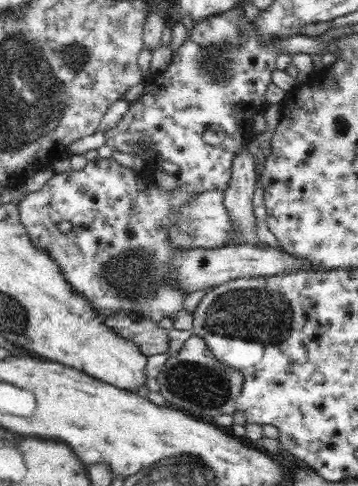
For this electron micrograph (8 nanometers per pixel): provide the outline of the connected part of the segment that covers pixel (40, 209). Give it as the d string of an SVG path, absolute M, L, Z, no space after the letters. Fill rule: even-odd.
M98 157L96 159L96 161L87 161L86 167L84 167L84 169L82 169L82 171L70 170L70 171L64 171L64 172L54 174L52 176L52 179L49 181L49 183L46 186L44 186L42 189L39 189L36 193L31 193L30 195L27 195L21 201L21 218L22 218L22 223L26 226L26 229L28 230L28 233L30 234L30 237L32 238L32 241L40 249L45 249L50 254L50 257L53 257L54 259L56 259L56 261L58 261L58 263L60 264L60 267L63 269L63 272L66 274L68 281L70 281L70 283L82 295L84 295L84 297L87 297L95 305L95 307L97 307L98 310L100 310L101 308L113 308L115 311L121 311L122 313L128 313L128 311L131 311L133 309L133 311L135 311L136 313L138 313L138 311L139 311L140 313L143 313L144 315L147 315L148 317L154 318L154 321L160 321L163 317L166 317L166 316L168 316L170 318L176 317L176 313L178 313L178 311L180 311L180 309L183 308L182 303L183 303L183 300L185 299L185 295L182 294L182 292L178 292L178 290L170 290L170 288L166 288L166 286L164 286L164 281L166 281L166 261L168 261L168 255L170 255L170 253L172 253L172 251L174 250L174 249L170 248L170 246L168 246L168 244L166 244L166 230L164 230L164 221L168 217L168 211L170 211L170 209L172 209L172 207L174 207L174 205L180 205L180 203L184 203L184 201L186 201L186 199L189 196L194 196L194 195L187 194L186 192L180 190L178 187L173 189L171 192L167 192L164 190L160 190L160 188L158 188L157 185L152 186L150 183L146 183L146 179L138 179L138 181L136 181L136 173L134 173L134 171L132 171L132 169L125 168L121 164L118 164L118 162L115 162L112 158L101 159ZM62 220L68 220L73 225L73 229L68 235L63 235L58 231L58 223L60 223L60 221L62 221Z

